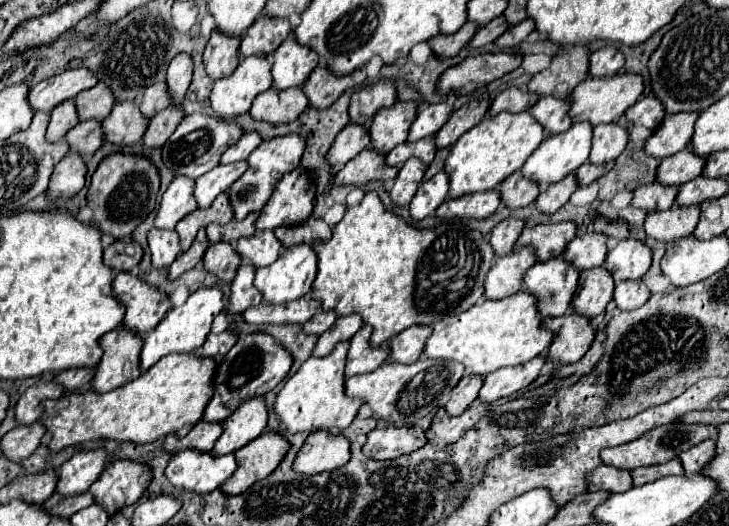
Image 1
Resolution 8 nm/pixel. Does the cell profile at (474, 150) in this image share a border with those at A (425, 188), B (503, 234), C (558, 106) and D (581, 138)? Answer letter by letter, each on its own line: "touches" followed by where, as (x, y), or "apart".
A: touches (449, 182)
B: apart
C: touches (538, 121)
D: touches (533, 150)

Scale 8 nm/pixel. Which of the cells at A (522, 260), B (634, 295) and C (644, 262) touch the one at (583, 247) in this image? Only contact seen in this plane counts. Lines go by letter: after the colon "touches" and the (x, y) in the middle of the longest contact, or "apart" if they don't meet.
A: apart
B: apart
C: touches (606, 255)

